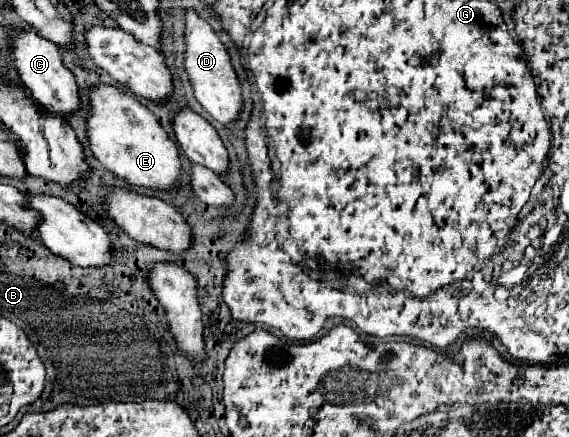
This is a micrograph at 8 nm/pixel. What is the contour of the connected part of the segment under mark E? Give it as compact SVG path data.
M92 85L88 89L88 113L84 121L90 149L108 171L138 187L156 191L170 191L178 187L180 157L176 145L170 141L148 107L144 107L130 93L116 85Z

